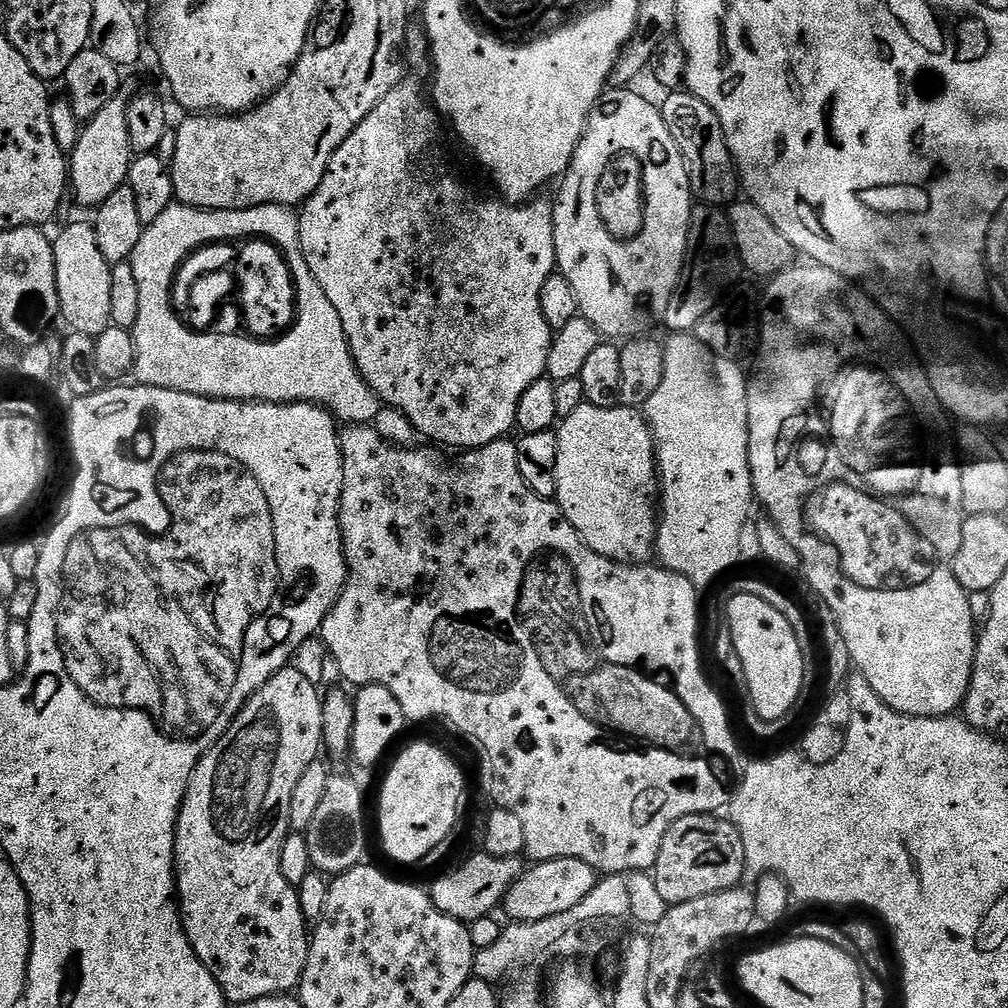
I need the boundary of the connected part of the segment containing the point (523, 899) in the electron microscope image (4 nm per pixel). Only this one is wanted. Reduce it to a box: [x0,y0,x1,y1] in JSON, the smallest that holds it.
[502,858,598,922]

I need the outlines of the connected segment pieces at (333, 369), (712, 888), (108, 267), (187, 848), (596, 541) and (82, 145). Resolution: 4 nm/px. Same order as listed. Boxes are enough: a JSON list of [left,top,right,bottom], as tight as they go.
[[130,202,382,426],[654,814,746,905],[52,223,112,338],[176,666,324,1006],[555,403,660,564],[70,95,134,209]]

